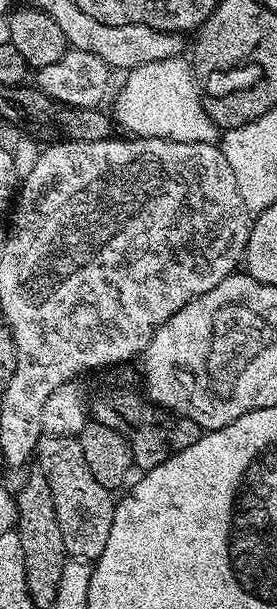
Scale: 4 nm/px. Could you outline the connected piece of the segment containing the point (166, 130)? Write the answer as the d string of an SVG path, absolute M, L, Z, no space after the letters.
M176 57L153 61L126 72L123 88L114 92L113 110L114 122L127 130L124 132L141 139L189 141L193 145L215 143L220 138L220 128L215 126L203 108L203 96L199 94L192 64L185 60Z

